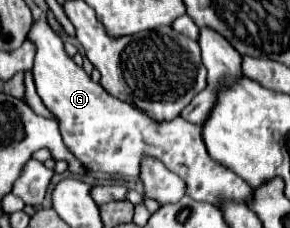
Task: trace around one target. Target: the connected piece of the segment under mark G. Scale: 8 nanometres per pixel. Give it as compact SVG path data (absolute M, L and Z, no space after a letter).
M33 20L27 40L35 44L37 52L35 66L31 70L37 94L55 116L59 130L63 130L63 142L85 168L137 178L141 158L153 156L185 180L187 196L195 200L219 206L223 200L247 202L251 198L253 188L247 186L247 182L243 182L243 178L233 170L219 166L219 162L207 154L201 138L201 126L191 124L181 116L163 124L151 122L143 112L107 94L101 84L93 82L91 76L67 56L63 40L51 30L47 20Z

